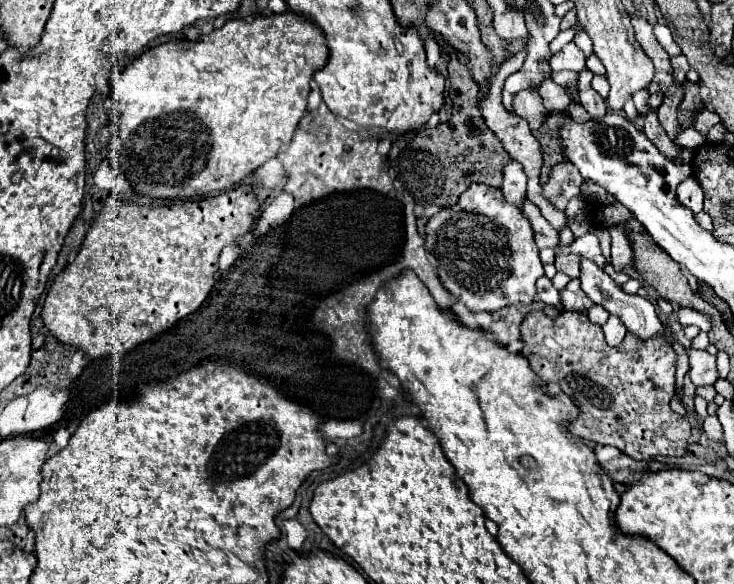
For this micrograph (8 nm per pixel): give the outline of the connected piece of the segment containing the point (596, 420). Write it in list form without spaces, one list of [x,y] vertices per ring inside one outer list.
[[[568,310],[556,318],[548,318],[544,312],[528,312],[520,328],[524,340],[522,354],[530,360],[532,370],[544,382],[558,384],[560,390],[566,392],[580,408],[580,416],[572,422],[574,436],[596,444],[616,446],[636,460],[648,460],[654,456],[682,458],[688,454],[688,438],[692,430],[690,422],[684,416],[672,412],[668,406],[676,390],[676,352],[674,348],[668,348],[664,340],[640,340],[628,332],[622,344],[612,348],[604,340],[602,328],[588,320],[588,314]]]

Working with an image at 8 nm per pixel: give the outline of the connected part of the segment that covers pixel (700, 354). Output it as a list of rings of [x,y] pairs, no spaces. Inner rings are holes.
[[[690,350],[690,378],[696,386],[714,384],[718,380],[716,356],[706,350]]]

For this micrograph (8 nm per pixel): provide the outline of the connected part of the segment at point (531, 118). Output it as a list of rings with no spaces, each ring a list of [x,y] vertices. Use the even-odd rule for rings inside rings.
[[[526,90],[526,92],[514,94],[512,106],[514,106],[514,112],[518,116],[522,116],[524,120],[528,120],[530,130],[538,130],[544,124],[546,116],[548,116],[548,110],[544,108],[542,98],[540,98],[538,92],[528,92]]]

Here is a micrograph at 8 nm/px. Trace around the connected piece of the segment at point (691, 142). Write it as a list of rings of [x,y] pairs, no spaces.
[[[686,124],[676,132],[676,144],[680,144],[683,148],[697,147],[699,143],[704,142],[705,137],[696,131],[692,124]]]

